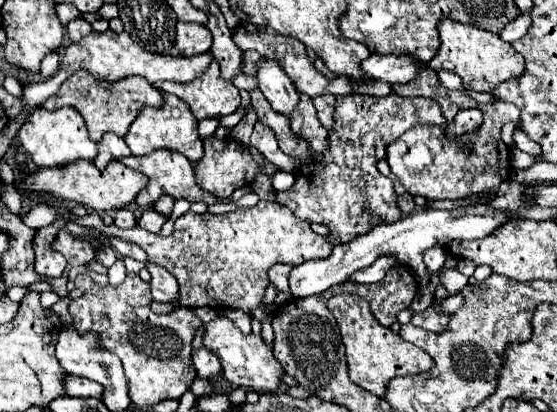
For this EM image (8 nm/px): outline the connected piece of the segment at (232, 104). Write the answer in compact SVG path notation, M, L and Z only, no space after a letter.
M215 60L195 82L163 82L161 90L183 98L197 120L221 118L233 114L239 108L239 90L229 80L221 78Z

